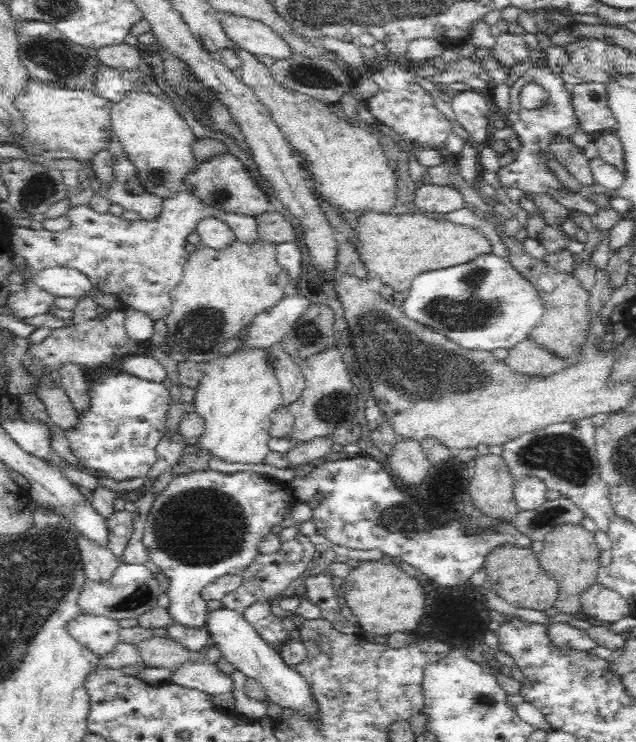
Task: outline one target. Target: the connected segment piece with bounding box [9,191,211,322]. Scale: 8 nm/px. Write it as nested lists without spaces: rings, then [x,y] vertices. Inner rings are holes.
[[[185,191],[166,196],[160,212],[154,218],[138,218],[124,220],[110,212],[96,212],[88,202],[70,204],[64,210],[64,218],[68,224],[64,230],[47,231],[44,228],[35,231],[30,227],[9,226],[9,245],[14,254],[23,256],[31,270],[53,266],[67,266],[86,275],[90,281],[92,292],[114,296],[120,302],[118,311],[137,312],[152,322],[165,320],[171,311],[170,291],[181,281],[184,265],[191,253],[186,250],[186,238],[196,232],[198,224],[207,218],[208,212],[196,199],[192,199]]]

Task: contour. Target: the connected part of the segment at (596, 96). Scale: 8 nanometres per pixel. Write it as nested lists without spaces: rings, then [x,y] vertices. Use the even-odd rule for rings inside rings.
[[[585,83],[572,88],[570,107],[582,133],[588,136],[617,129],[617,118],[610,107],[609,91],[605,85]]]

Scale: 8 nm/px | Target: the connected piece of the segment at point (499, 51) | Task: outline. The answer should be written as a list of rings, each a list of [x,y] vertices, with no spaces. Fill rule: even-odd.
[[[504,32],[496,38],[491,56],[498,60],[501,66],[511,68],[531,60],[532,52],[521,35]]]

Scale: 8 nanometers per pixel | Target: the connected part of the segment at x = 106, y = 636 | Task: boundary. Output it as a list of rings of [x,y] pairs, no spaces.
[[[80,613],[68,620],[63,629],[98,656],[112,652],[118,644],[118,622],[102,616]]]

